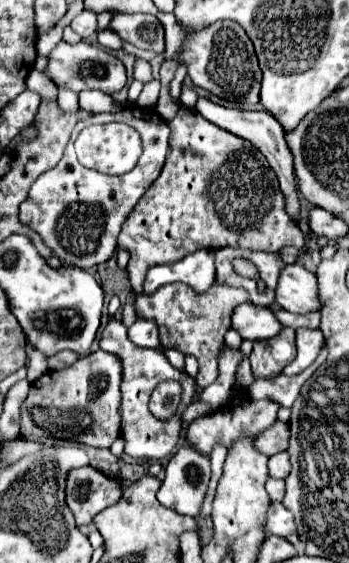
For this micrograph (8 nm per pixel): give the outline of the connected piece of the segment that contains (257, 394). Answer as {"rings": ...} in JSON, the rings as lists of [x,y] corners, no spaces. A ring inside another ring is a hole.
{"rings":[[[326,349],[320,353],[320,357],[306,369],[302,371],[300,375],[296,377],[274,377],[274,379],[256,379],[250,387],[248,387],[248,395],[252,399],[274,399],[274,401],[280,401],[282,407],[292,407],[304,381],[316,371],[316,367],[320,363],[326,361]]]}

